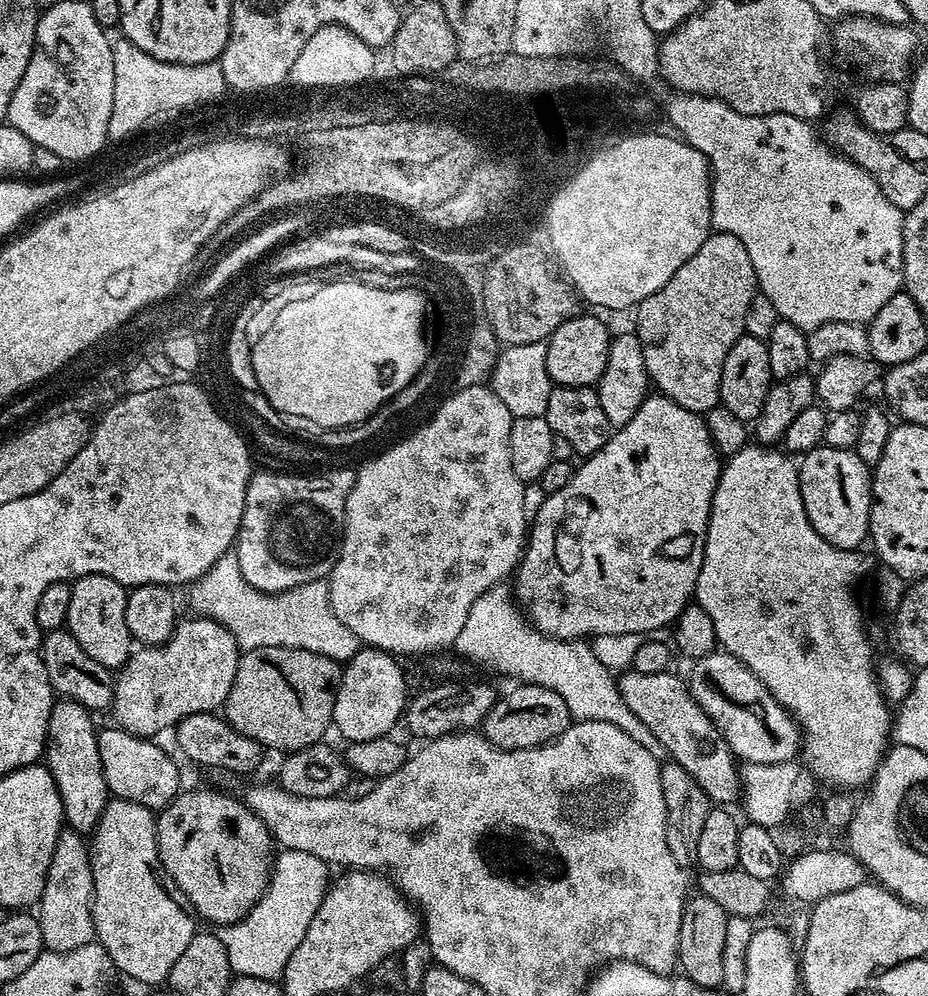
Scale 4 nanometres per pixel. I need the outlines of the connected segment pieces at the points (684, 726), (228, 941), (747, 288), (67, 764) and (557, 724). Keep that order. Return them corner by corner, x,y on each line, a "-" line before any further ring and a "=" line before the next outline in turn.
629,670
618,680
621,698
633,711
635,719
665,744
667,755
696,779
713,805
732,806
742,796
738,758
714,726
711,717
702,710
702,706
698,706
698,702
694,702
687,683
679,680
674,672
638,674
=
281,849
275,855
272,877
263,897
243,919
217,929
235,975
263,980
276,980
283,975
290,955
305,937
330,886
328,872
330,868
324,860
304,850
=
713,231
698,246
698,250
650,298
646,298
635,309
636,325
634,331
640,337
642,350
646,358
648,379
656,384
661,393
670,397
678,406
691,412
707,414
717,407
720,401
720,383
722,382
723,362
730,348
745,335
744,323
752,310
752,299
758,295
758,285
754,266
750,262
750,254
746,254
746,246
734,238
729,232
=
57,699
48,723
46,767
58,786
67,827
81,834
96,831
102,810
108,805
110,793
98,754
98,728
92,725
93,713
73,700
=
521,683
513,692
499,697
496,705
486,714
482,725
482,735
495,748
504,748
508,752
523,748
536,748
539,744
549,744
556,740
573,723
566,702
553,690
534,684

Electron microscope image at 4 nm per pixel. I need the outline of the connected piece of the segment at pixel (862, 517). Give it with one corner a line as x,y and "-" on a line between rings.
821,446
803,453
798,471
802,502
814,530
835,548
859,549
859,544
870,536
872,478
869,465
864,464
853,449

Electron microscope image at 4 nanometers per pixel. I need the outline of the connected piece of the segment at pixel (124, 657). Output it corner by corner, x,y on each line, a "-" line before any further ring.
102,574
80,576
71,581
72,603
68,610
66,627
69,634
103,668
118,670
128,661
134,651
134,641
126,626
126,602
128,592
125,585
114,582

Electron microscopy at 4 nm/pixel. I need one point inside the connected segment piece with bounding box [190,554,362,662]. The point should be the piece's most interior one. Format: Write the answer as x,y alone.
302,617

